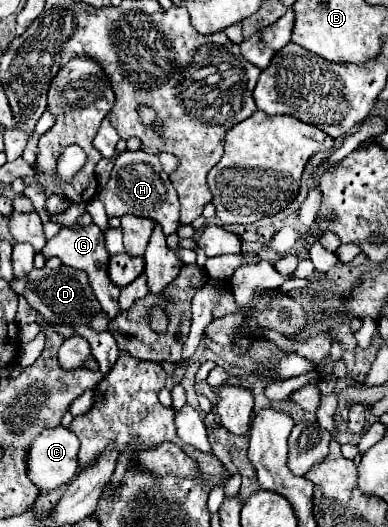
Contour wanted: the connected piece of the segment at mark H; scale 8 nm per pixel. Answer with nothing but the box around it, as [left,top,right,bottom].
[98,151,180,235]

